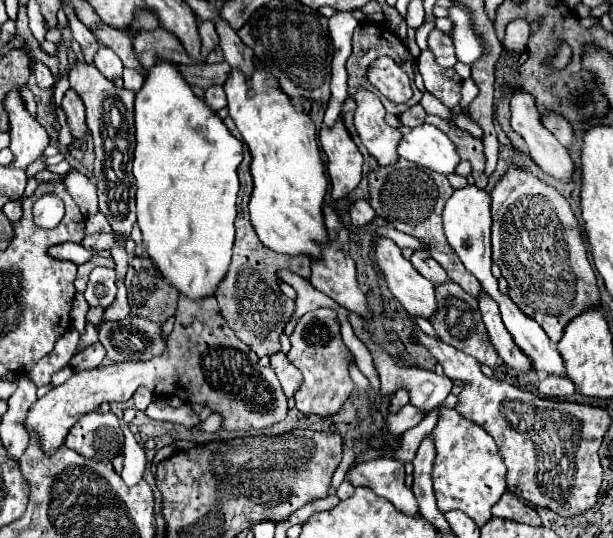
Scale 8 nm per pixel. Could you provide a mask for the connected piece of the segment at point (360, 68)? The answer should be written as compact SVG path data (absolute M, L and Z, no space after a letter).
M359 23L353 33L353 53L347 59L349 95L353 95L359 85L367 85L367 69L379 57L391 57L407 75L413 75L411 53L393 35L393 31L389 31L385 25Z

